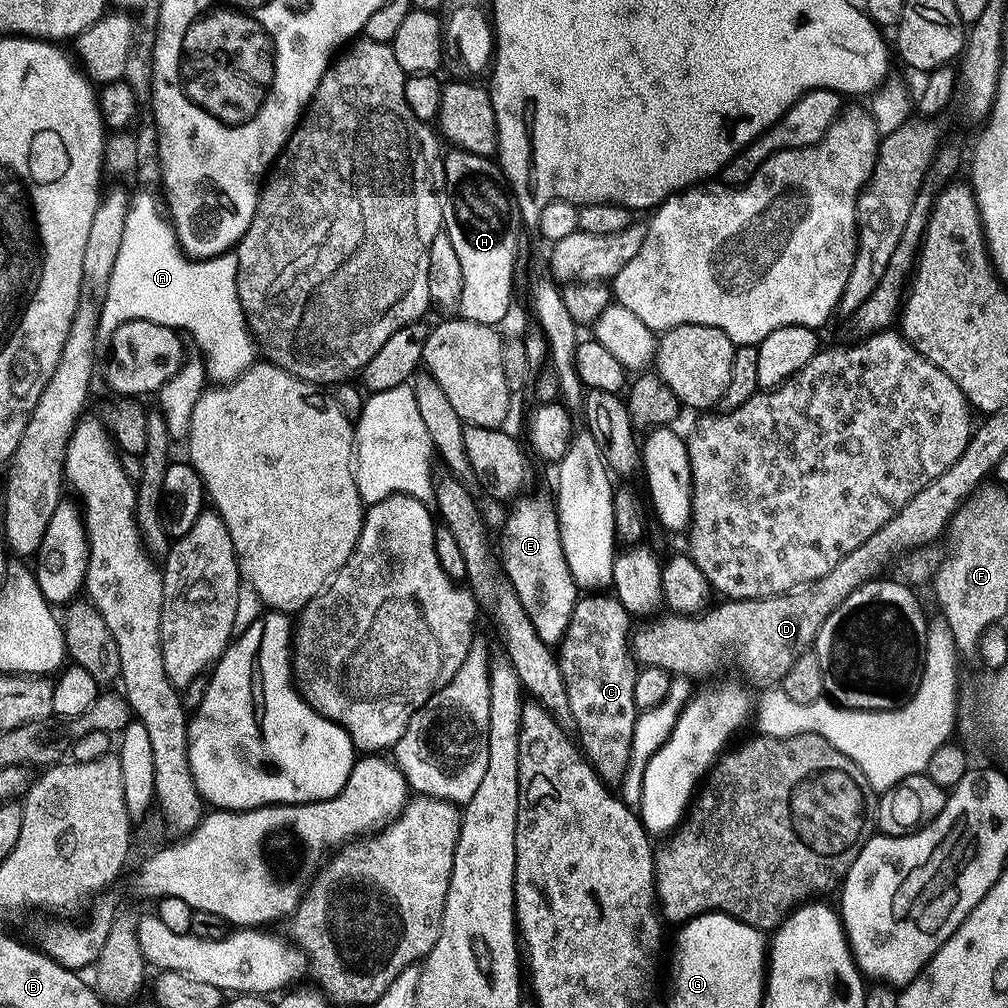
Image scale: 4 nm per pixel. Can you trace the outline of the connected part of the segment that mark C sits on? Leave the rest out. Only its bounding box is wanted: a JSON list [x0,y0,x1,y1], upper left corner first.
[558,594,638,786]

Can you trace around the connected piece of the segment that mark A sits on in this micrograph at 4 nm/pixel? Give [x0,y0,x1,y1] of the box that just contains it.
[99,192,258,386]

